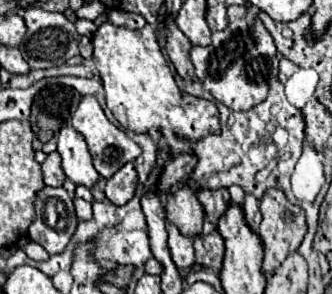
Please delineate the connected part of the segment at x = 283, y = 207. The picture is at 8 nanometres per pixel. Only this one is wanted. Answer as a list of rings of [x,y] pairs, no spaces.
[[[276,188],[266,190],[264,198],[260,200],[260,212],[262,212],[262,222],[260,222],[258,234],[260,234],[260,242],[264,246],[262,270],[268,272],[268,270],[278,268],[286,260],[286,256],[290,256],[298,250],[298,246],[306,234],[306,218],[304,218],[304,210],[300,206],[290,204],[286,200],[284,192],[276,190]]]

